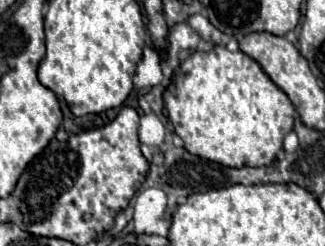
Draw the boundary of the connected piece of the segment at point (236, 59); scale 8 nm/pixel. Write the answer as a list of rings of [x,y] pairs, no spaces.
[[[214,46],[210,52],[192,52],[174,72],[172,84],[164,92],[164,102],[168,120],[172,122],[174,132],[184,140],[184,148],[190,154],[229,168],[268,166],[282,148],[284,130],[288,128],[290,132],[294,126],[294,104],[290,98],[268,78],[254,58],[240,50],[231,52],[224,46]]]

